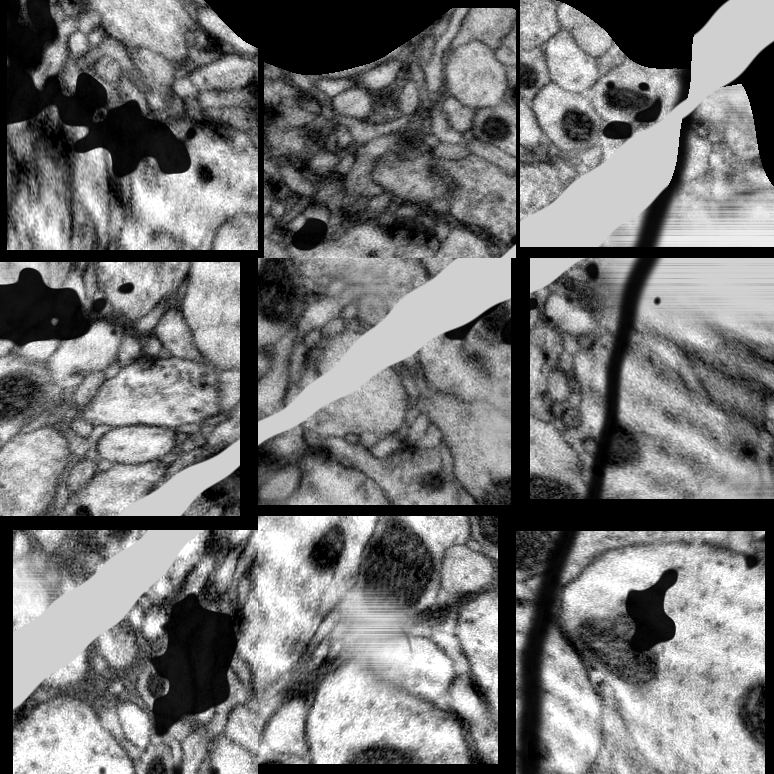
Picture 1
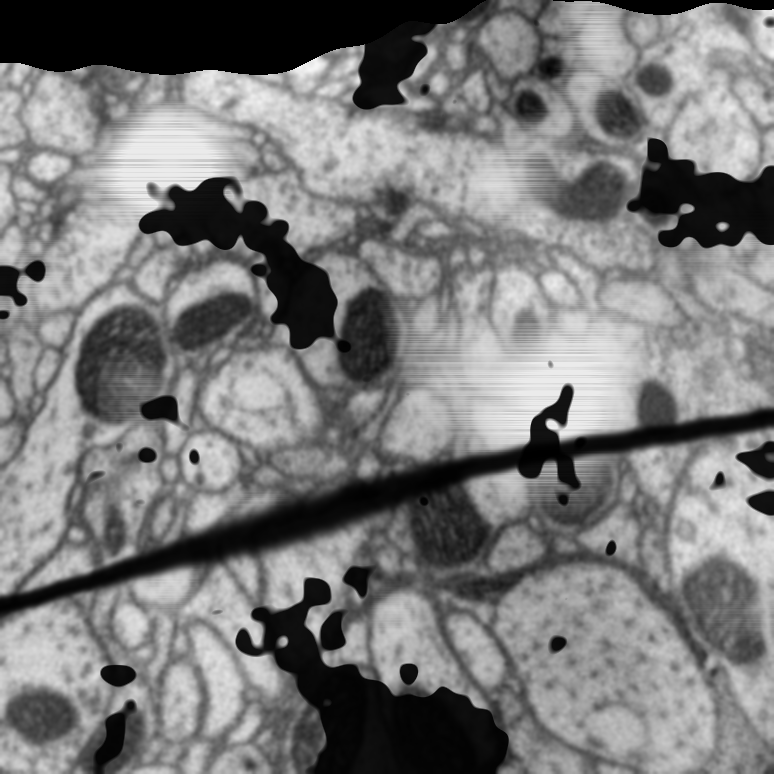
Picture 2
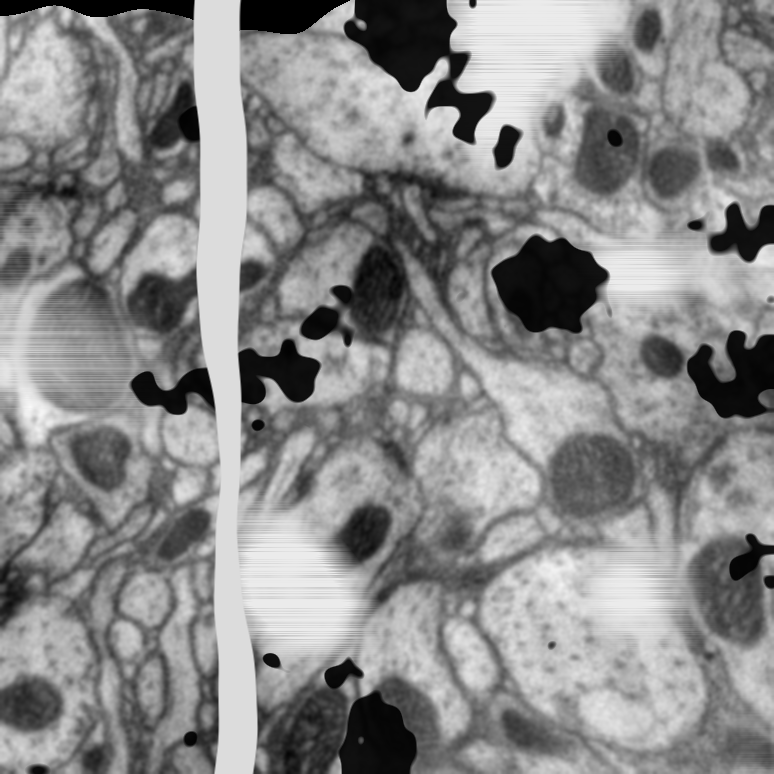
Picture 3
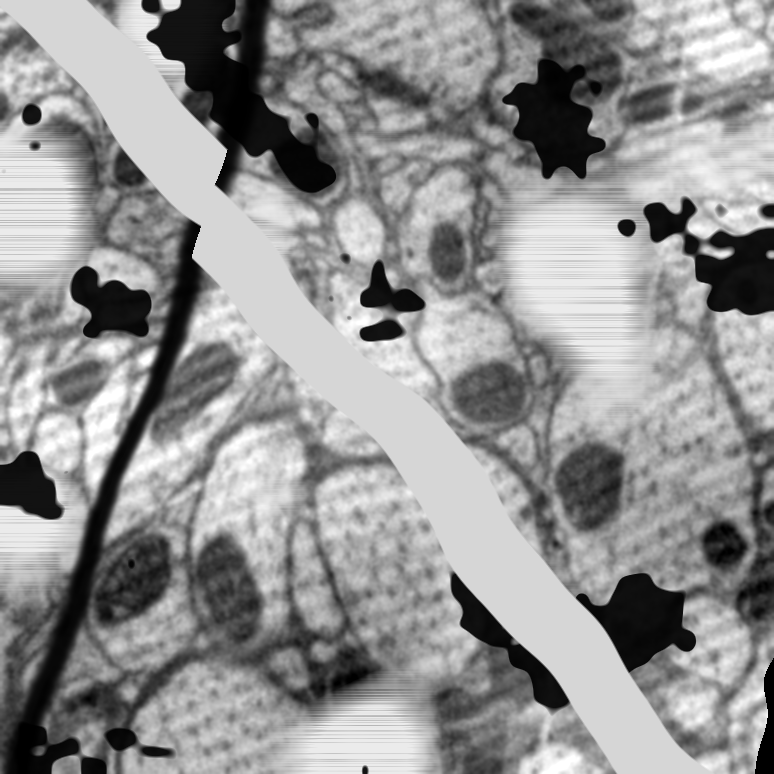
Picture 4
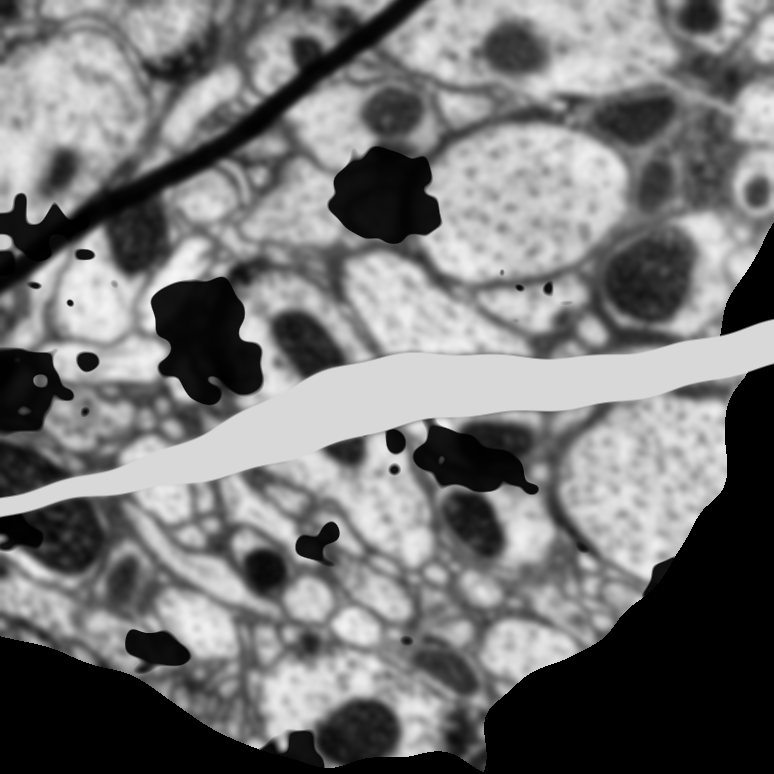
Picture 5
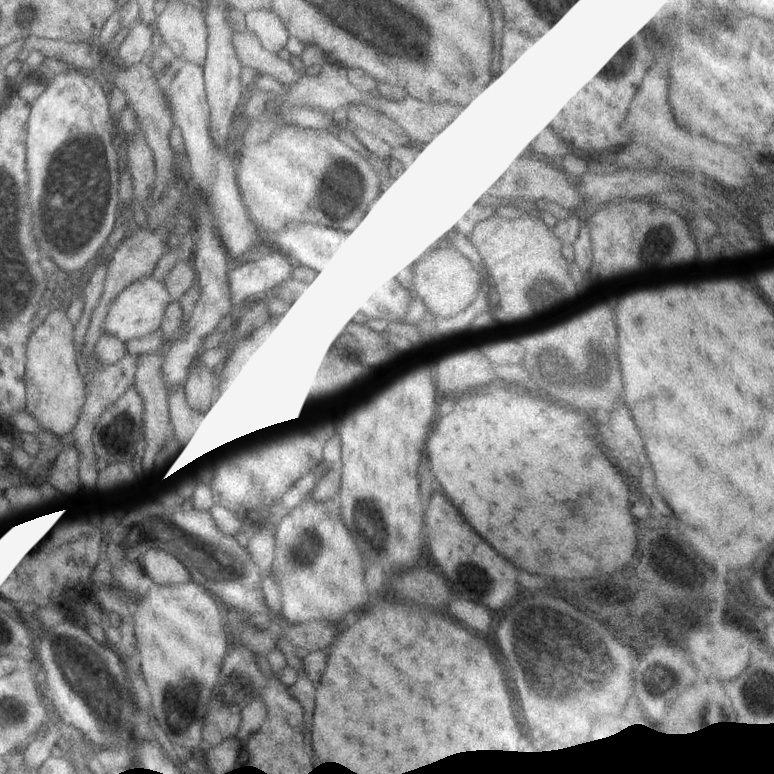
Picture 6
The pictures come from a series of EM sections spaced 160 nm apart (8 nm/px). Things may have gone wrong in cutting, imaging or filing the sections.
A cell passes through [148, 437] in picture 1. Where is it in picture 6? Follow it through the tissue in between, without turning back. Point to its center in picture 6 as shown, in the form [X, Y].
[138, 311]

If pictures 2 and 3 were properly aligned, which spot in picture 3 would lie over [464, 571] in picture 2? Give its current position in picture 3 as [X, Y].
[456, 571]

